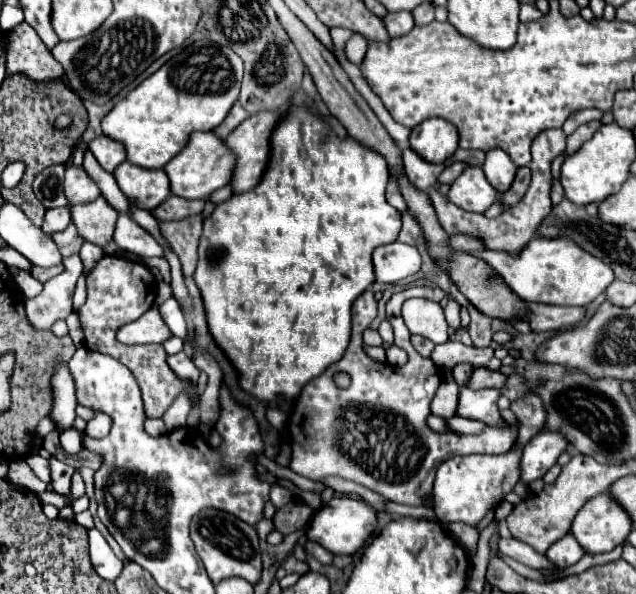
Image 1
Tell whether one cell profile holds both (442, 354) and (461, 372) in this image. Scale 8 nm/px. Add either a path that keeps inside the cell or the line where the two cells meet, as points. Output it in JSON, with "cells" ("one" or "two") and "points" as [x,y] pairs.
{"cells":"two","points":[[451,370],[453,369],[453,367],[456,367],[459,363],[462,362],[472,363],[474,365],[474,368]]}

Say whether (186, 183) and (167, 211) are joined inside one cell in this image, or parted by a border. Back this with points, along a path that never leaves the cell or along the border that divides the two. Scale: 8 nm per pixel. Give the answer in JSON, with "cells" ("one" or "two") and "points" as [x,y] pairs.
{"cells":"two","points":[[172,194],[190,200],[205,200]]}

